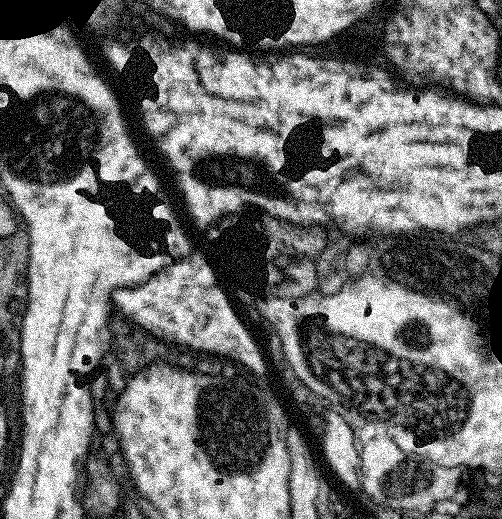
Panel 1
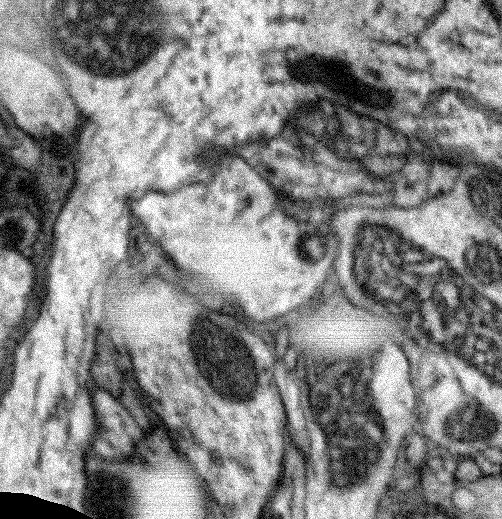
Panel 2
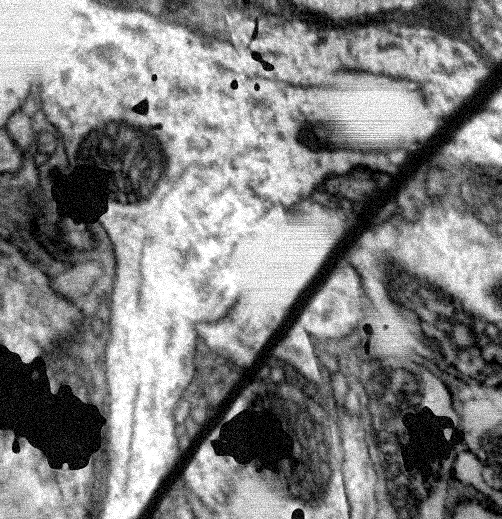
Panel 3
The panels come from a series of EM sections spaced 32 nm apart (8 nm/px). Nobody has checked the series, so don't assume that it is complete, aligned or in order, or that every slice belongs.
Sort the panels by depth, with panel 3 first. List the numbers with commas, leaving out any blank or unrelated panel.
3, 1, 2

